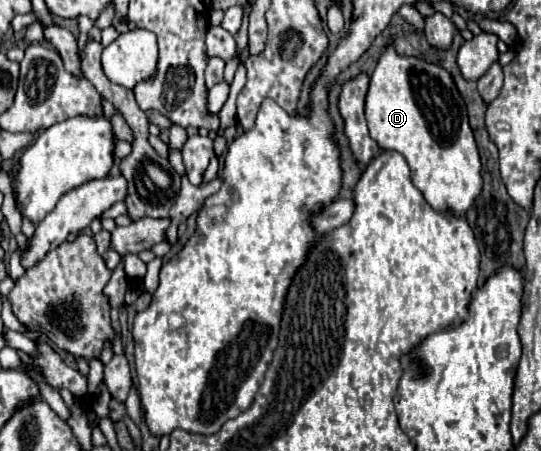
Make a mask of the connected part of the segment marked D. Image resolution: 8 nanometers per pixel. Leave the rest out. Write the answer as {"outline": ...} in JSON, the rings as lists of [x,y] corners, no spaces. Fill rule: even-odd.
{"outline":[[[390,42],[374,68],[374,74],[370,76],[370,88],[366,94],[366,120],[370,136],[378,142],[382,150],[396,150],[406,158],[412,170],[414,186],[424,194],[426,202],[434,210],[440,212],[452,208],[460,216],[466,214],[466,210],[470,208],[470,204],[474,204],[478,192],[482,190],[480,154],[468,122],[466,102],[448,70],[438,64],[430,64],[418,56],[402,56],[398,54],[394,42]]]}

